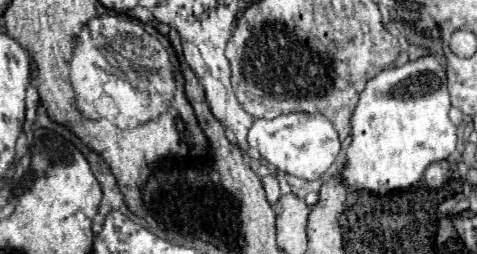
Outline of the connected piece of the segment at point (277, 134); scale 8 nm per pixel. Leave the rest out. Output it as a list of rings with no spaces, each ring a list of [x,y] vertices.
[[[290,113],[280,115],[272,121],[256,119],[248,131],[248,145],[260,153],[264,161],[274,165],[278,171],[290,173],[294,177],[314,181],[322,177],[340,153],[338,131],[320,113]]]

